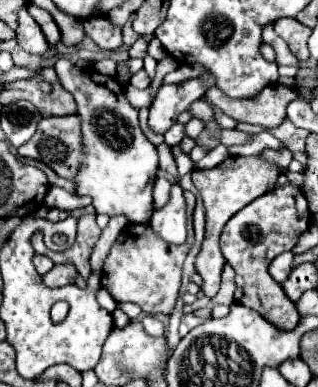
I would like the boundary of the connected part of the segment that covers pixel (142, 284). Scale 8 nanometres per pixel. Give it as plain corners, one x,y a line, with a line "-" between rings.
185,191
185,205
187,205
187,241
183,245
171,245
163,241
149,223
131,223
123,229
121,237
115,241
111,247
111,253
105,257
105,267
103,267
103,277
101,285
111,293
111,297
117,303
135,303
141,307
143,313
157,315
165,313
171,315
175,309
175,301
181,289
181,279
183,279
183,261
189,253
189,247
193,245
193,207
195,207
195,195

